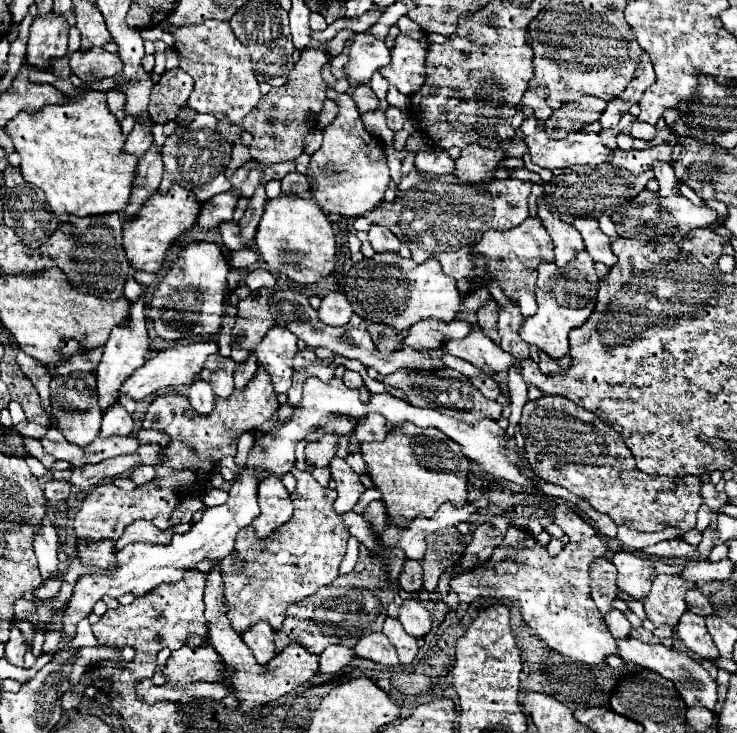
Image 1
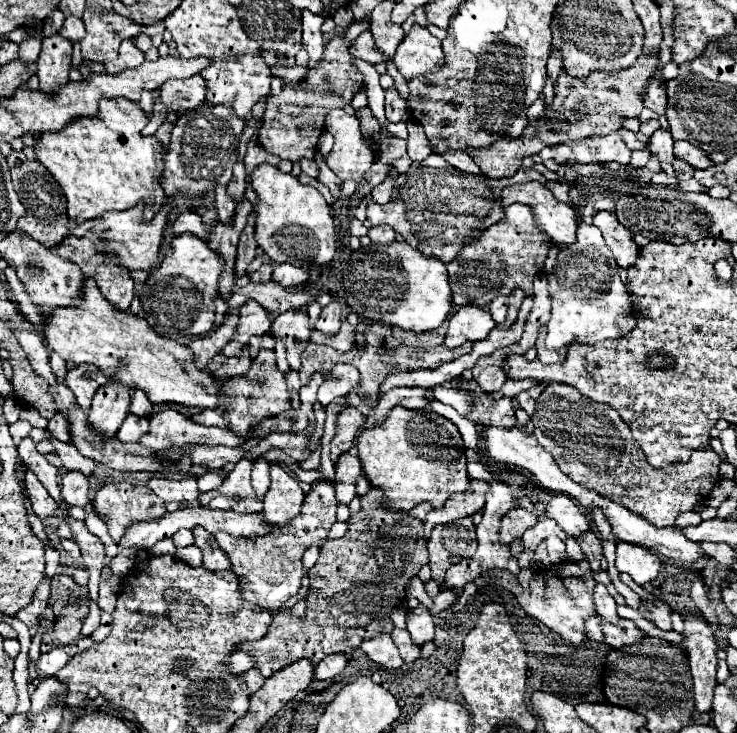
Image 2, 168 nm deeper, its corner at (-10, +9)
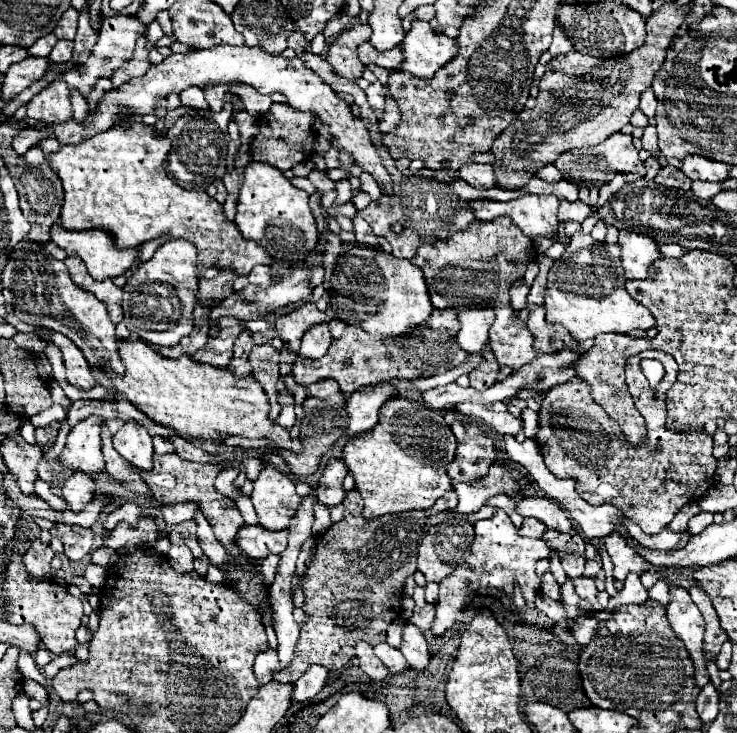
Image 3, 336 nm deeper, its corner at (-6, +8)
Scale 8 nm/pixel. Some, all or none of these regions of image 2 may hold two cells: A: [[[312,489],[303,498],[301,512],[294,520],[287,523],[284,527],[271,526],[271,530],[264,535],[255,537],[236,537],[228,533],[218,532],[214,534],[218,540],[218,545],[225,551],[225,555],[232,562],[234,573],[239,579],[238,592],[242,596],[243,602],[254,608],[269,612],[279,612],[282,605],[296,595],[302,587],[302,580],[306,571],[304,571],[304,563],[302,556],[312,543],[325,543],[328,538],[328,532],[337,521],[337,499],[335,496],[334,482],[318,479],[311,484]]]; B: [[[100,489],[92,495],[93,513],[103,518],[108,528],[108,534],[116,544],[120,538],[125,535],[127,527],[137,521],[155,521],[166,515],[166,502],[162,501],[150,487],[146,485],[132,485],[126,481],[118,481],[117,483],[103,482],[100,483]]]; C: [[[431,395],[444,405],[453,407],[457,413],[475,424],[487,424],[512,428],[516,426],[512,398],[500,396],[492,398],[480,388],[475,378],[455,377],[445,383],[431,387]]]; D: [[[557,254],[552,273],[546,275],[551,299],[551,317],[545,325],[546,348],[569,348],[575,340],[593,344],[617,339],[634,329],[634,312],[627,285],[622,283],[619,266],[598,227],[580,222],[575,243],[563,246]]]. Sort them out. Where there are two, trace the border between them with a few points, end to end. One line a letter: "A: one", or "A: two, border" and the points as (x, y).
A: one
B: one
C: one
D: one

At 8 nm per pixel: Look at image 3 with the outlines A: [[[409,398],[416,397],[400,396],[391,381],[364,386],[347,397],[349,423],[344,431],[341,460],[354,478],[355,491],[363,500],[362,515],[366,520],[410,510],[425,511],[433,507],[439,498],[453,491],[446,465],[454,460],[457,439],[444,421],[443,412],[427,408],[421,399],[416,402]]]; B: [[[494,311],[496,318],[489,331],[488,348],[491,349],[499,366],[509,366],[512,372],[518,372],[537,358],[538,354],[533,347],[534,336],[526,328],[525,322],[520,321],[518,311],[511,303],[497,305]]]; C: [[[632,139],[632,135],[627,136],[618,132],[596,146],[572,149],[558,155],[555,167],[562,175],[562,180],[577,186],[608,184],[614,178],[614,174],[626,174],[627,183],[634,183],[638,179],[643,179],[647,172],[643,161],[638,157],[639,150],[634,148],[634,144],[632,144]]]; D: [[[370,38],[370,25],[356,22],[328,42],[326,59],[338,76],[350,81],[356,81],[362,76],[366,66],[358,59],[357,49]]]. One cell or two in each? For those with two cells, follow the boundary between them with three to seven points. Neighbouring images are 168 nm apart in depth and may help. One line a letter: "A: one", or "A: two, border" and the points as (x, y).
A: two, border (399, 396), (388, 399), (379, 408), (378, 420), (371, 428), (345, 438)
B: one
C: one
D: one

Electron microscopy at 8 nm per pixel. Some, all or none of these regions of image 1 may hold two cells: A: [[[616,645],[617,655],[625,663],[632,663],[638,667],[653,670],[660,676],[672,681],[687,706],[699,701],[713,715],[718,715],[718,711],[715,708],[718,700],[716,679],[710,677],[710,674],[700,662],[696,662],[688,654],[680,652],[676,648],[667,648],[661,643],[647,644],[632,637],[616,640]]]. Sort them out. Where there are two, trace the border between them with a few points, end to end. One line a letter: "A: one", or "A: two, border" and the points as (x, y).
A: one

